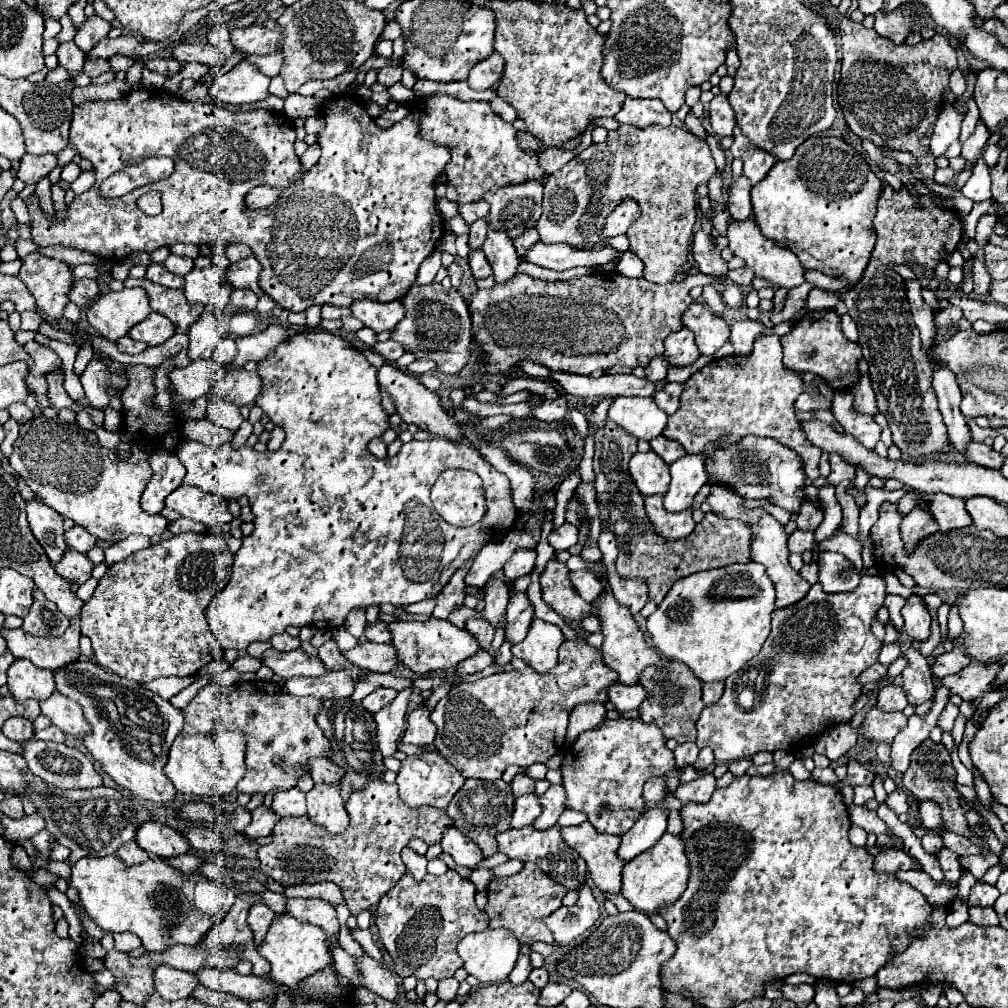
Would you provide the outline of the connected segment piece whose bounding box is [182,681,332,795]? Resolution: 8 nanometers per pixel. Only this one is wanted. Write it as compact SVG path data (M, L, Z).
M240 681L230 687L220 685L206 685L202 687L196 697L182 709L184 727L182 735L200 735L200 733L220 733L220 731L234 731L240 729L246 737L246 775L238 783L238 793L246 795L268 795L278 791L288 791L296 787L298 779L308 773L308 761L312 757L332 757L330 741L324 737L322 729L316 723L316 715L322 709L322 701L316 697L292 697L282 685L268 683L268 681Z

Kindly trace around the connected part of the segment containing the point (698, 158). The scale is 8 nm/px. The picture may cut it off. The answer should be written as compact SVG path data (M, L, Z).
M620 125L616 131L608 131L608 137L600 145L590 145L584 151L576 153L562 169L552 173L544 183L544 201L542 201L542 217L536 223L536 231L540 233L540 241L544 243L566 243L576 249L590 249L600 241L600 231L608 213L624 199L636 199L640 205L640 219L632 223L630 251L636 253L644 261L644 277L654 283L668 283L676 275L678 267L686 263L690 237L694 235L696 223L696 203L694 191L700 181L708 181L716 173L716 165L708 143L694 137L690 131L670 125Z

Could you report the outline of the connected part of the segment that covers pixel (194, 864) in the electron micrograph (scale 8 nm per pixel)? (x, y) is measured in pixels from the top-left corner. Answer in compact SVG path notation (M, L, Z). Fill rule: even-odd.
M180 855L180 857L168 857L168 859L164 859L168 865L172 865L174 869L180 869L180 871L184 871L184 873L198 873L198 865L202 863L198 857L194 857L194 855Z

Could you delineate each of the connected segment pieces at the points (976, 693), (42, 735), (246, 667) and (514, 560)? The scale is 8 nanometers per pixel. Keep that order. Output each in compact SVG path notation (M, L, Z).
M972 661L960 673L944 677L942 685L948 685L950 693L962 697L962 701L974 701L988 689L988 685L996 679L998 671L1000 671L998 663L984 665L980 661Z
M50 725L48 729L36 731L32 737L34 737L34 739L44 739L44 741L54 741L54 743L58 743L58 741L64 739L64 733L62 733L60 729L56 729L54 725Z
M248 654L235 660L234 669L239 673L254 672L256 673L262 666L262 662L258 658L249 656Z
M520 549L516 551L504 565L504 575L512 581L520 579L520 577L526 577L532 569L534 569L534 563L536 563L536 551L530 551L530 549Z

